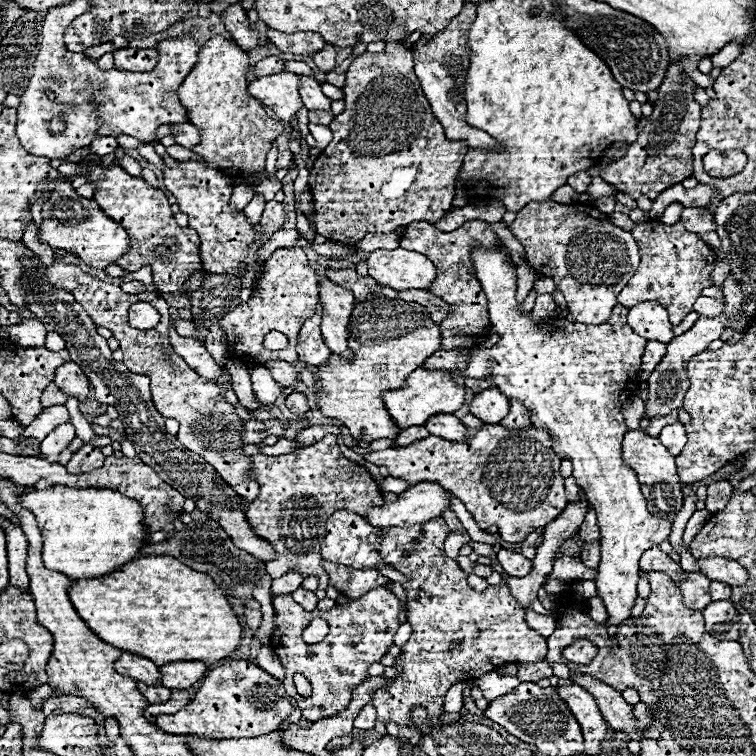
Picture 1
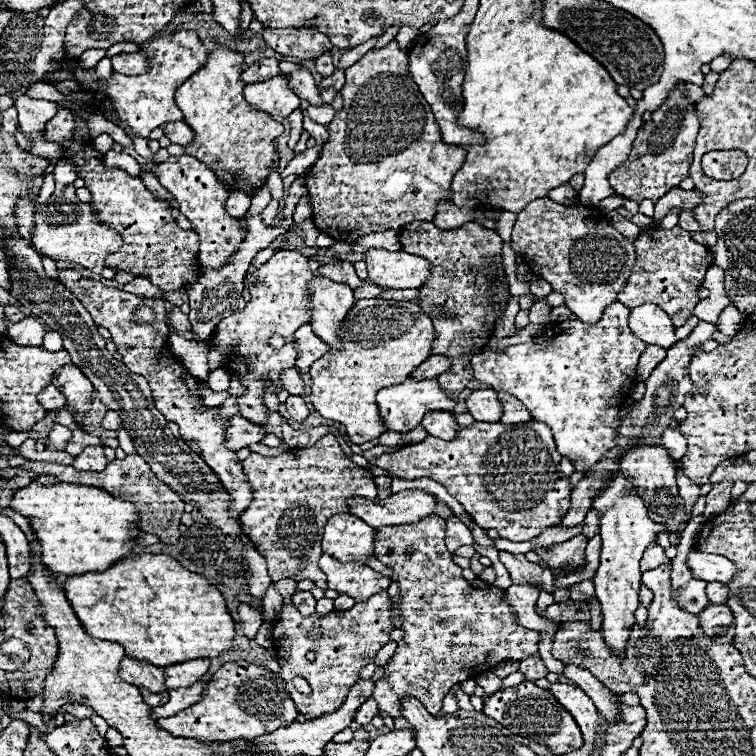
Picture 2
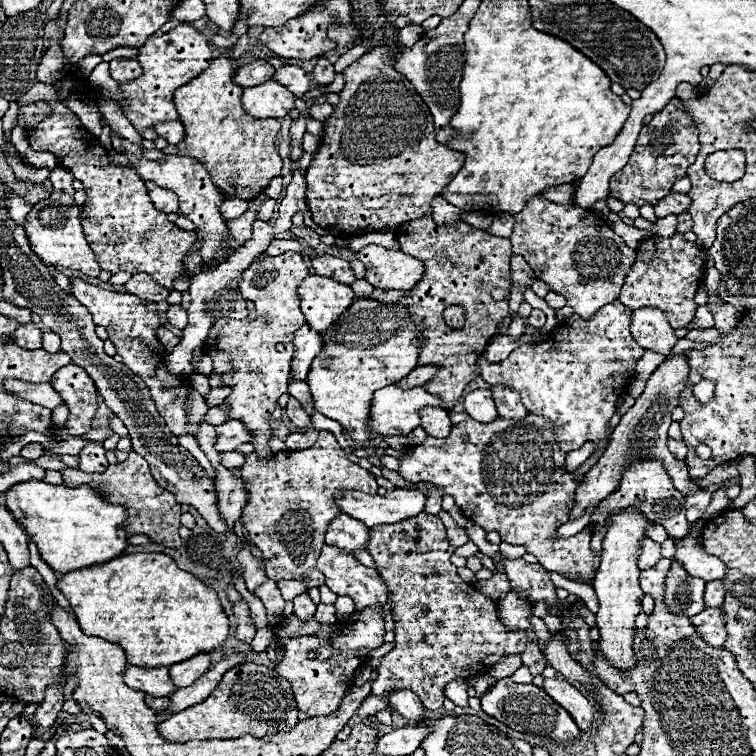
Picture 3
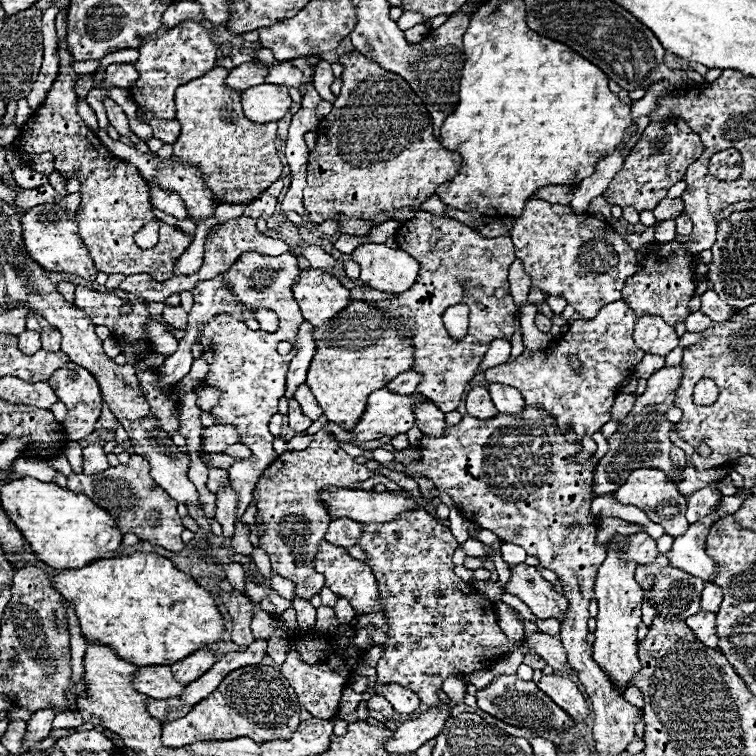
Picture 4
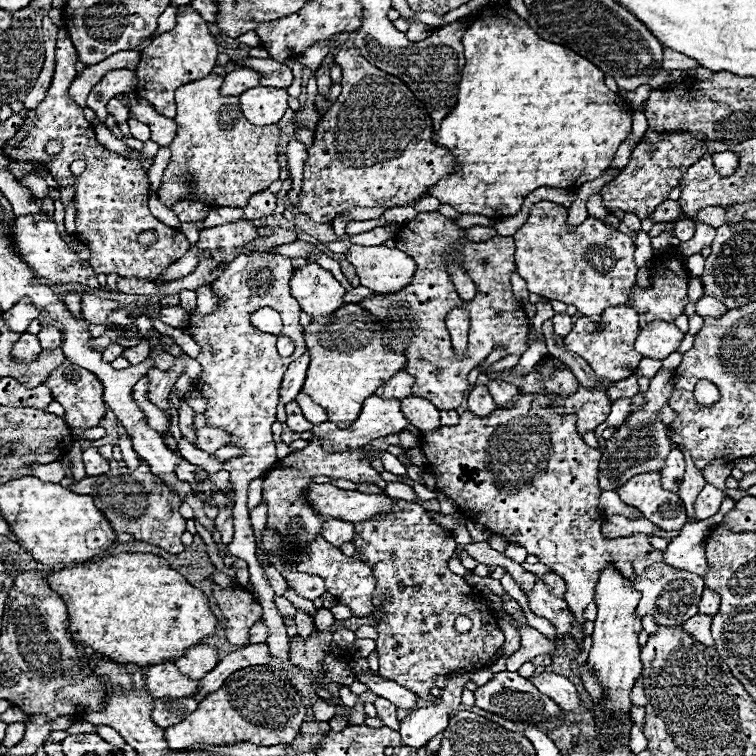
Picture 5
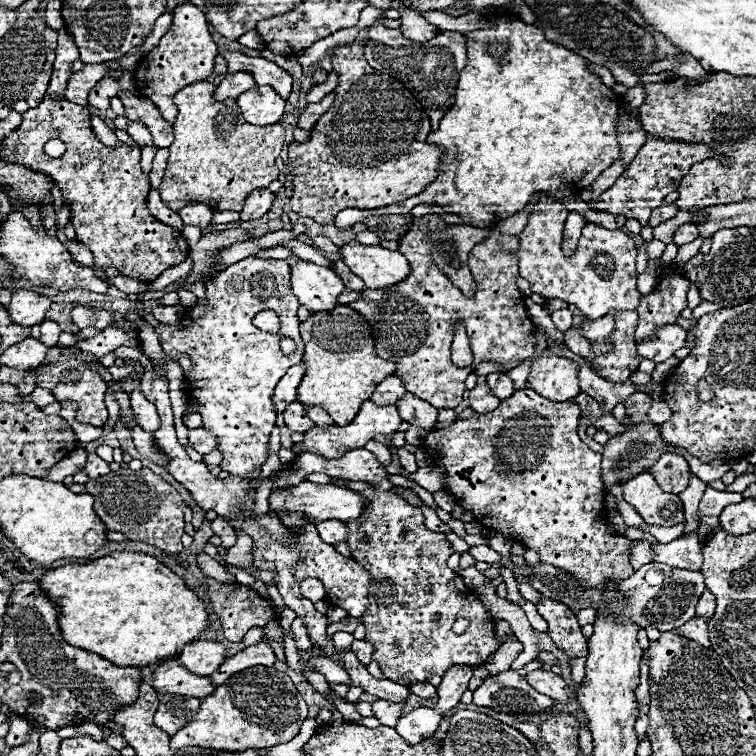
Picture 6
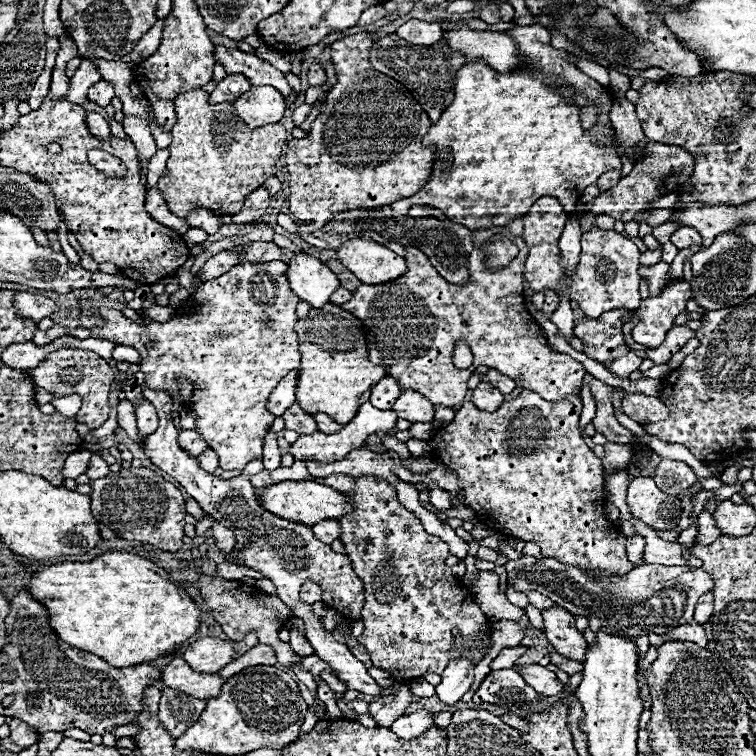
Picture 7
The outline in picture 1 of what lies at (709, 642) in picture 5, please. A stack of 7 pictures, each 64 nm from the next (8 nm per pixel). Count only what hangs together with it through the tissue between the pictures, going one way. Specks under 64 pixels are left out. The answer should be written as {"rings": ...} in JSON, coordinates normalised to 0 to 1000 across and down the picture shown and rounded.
{"rings":[[[955,794],[955,796],[939,796],[931,807],[931,820],[934,820],[934,828],[937,833],[942,833],[944,828],[950,825],[971,825],[971,823],[979,823],[979,812],[974,810],[971,799],[966,794]]]}

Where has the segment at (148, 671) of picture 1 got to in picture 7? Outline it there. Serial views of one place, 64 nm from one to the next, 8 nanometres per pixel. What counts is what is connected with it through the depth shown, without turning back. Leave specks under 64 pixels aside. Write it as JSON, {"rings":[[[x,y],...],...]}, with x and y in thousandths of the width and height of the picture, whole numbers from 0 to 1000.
{"rings":[[[230,870],[225,878],[214,884],[212,905],[217,910],[238,913],[243,918],[254,918],[257,923],[286,923],[291,918],[291,907],[296,899],[286,897],[286,892],[265,892],[257,889],[241,870]]]}

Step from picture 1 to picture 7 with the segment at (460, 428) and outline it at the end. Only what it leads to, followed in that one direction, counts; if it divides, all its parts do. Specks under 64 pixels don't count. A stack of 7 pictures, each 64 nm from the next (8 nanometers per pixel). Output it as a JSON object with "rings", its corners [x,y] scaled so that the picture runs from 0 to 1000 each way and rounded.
{"rings":[[[532,516],[529,526],[519,537],[526,548],[526,553],[542,556],[542,558],[571,558],[574,556],[574,537],[563,529],[556,526],[548,516]]]}

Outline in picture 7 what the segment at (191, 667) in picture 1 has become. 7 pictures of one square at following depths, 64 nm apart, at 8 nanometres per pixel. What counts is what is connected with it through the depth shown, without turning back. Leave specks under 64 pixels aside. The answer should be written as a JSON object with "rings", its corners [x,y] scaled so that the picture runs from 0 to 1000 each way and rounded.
{"rings":[[[267,841],[243,860],[241,870],[249,876],[249,881],[254,881],[254,886],[267,892],[283,892],[291,886],[291,881],[302,878],[310,870],[310,860],[307,849]]]}

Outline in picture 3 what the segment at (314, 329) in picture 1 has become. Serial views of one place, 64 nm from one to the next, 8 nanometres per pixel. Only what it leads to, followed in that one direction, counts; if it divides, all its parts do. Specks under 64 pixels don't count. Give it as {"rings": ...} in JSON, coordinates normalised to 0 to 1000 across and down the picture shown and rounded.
{"rings":[[[402,429],[397,437],[392,437],[389,442],[389,458],[392,458],[392,468],[386,476],[386,497],[392,503],[405,503],[405,495],[410,489],[413,476],[426,466],[429,455],[423,442],[413,439],[407,429]]]}

